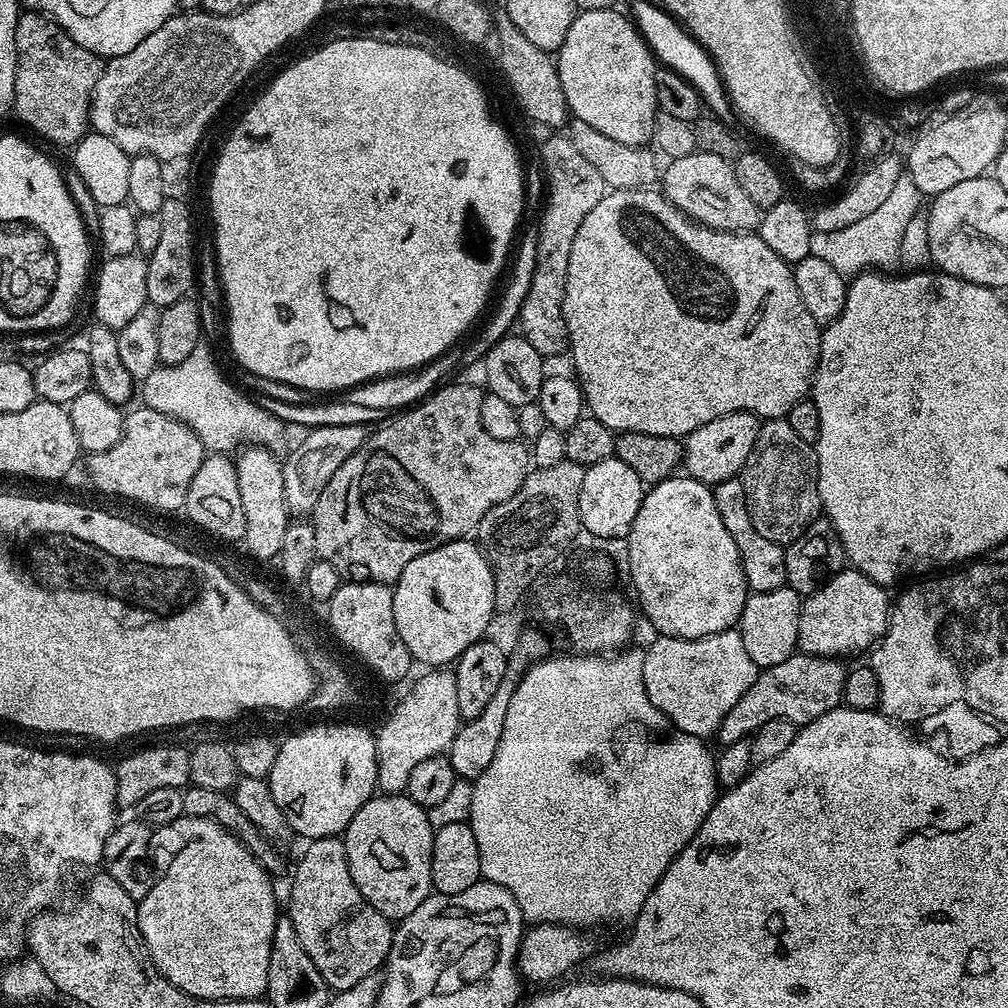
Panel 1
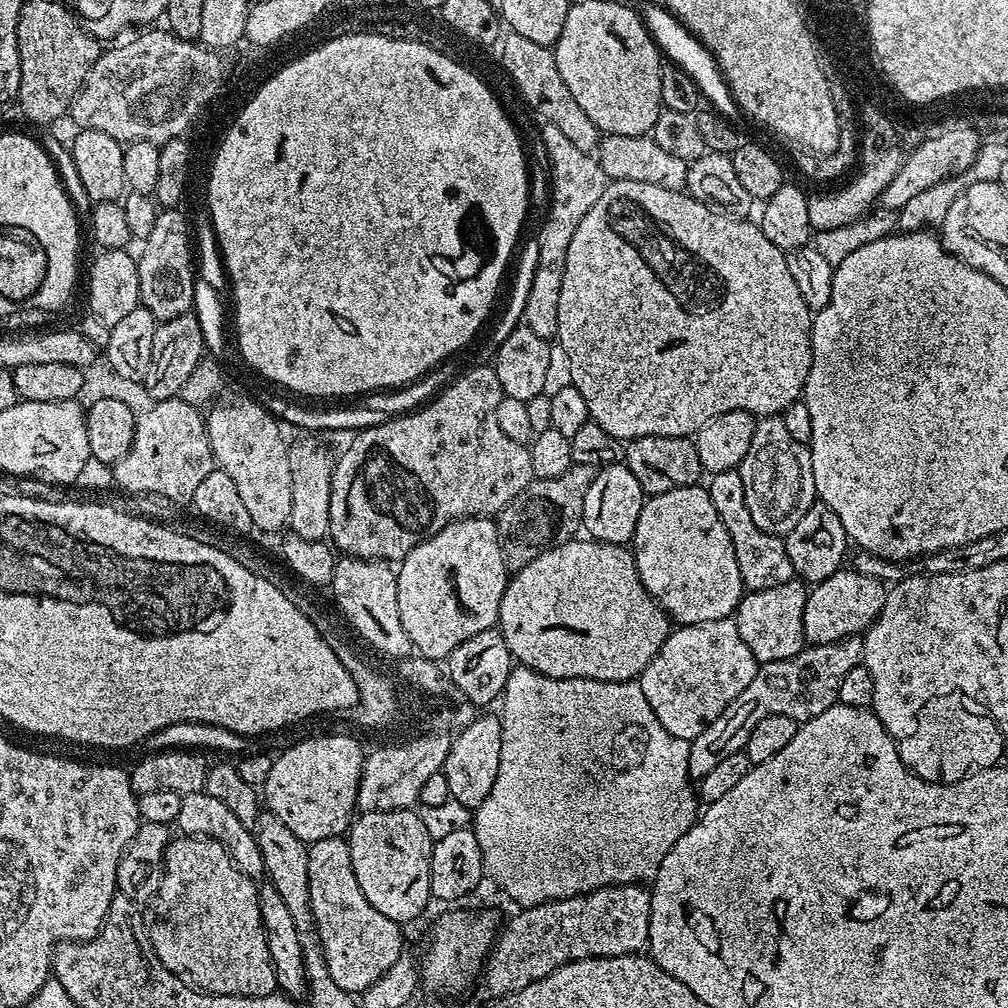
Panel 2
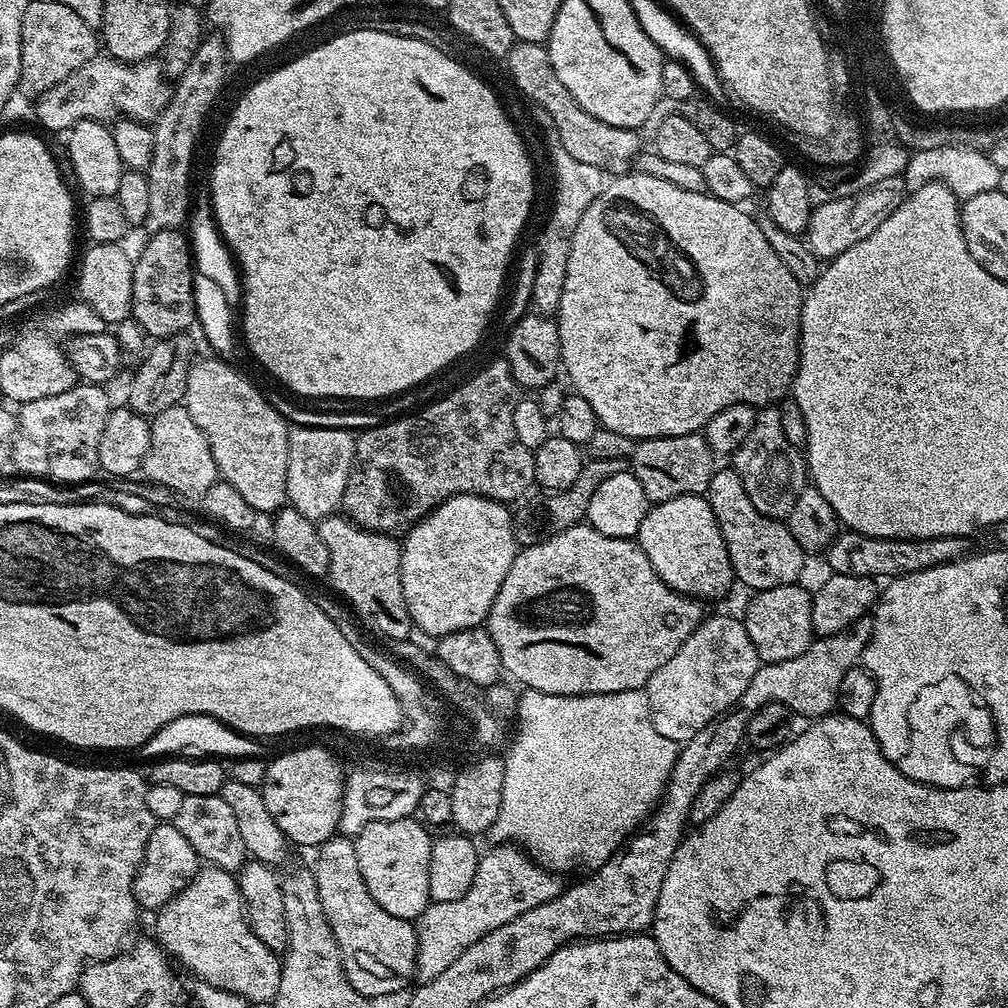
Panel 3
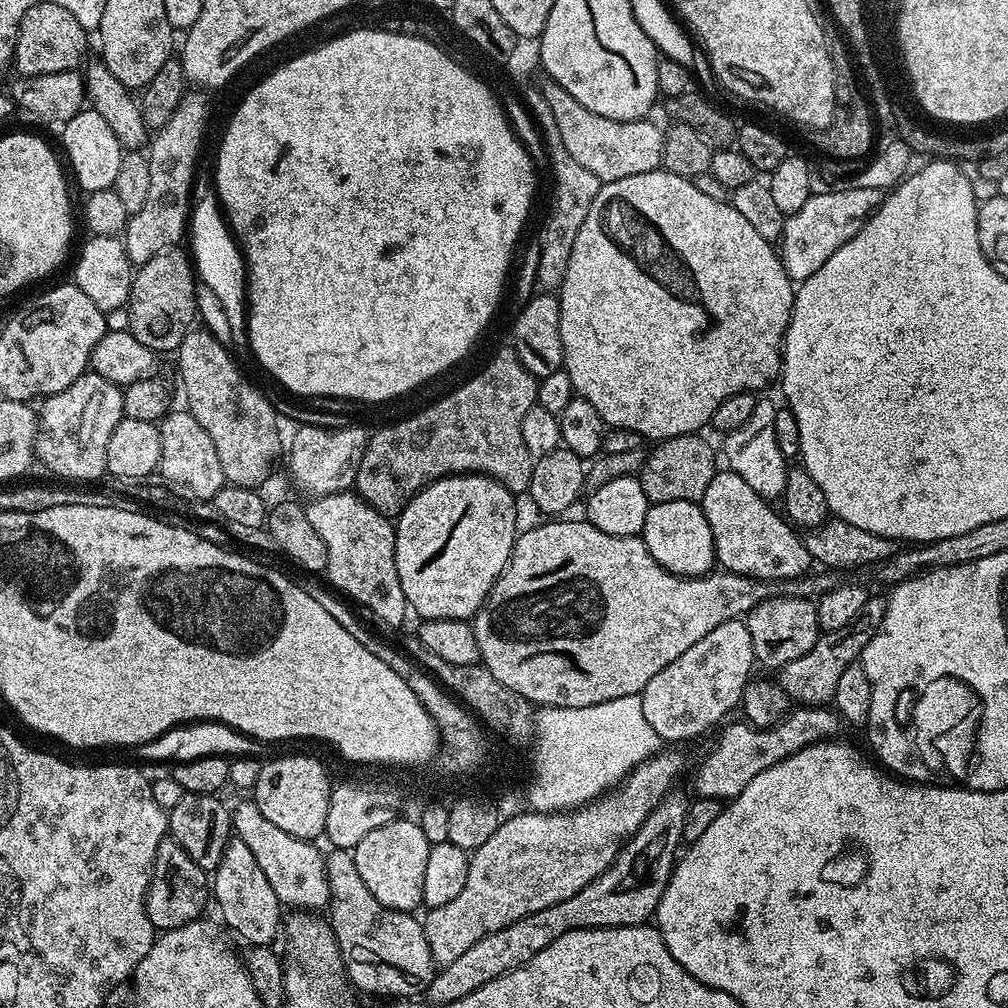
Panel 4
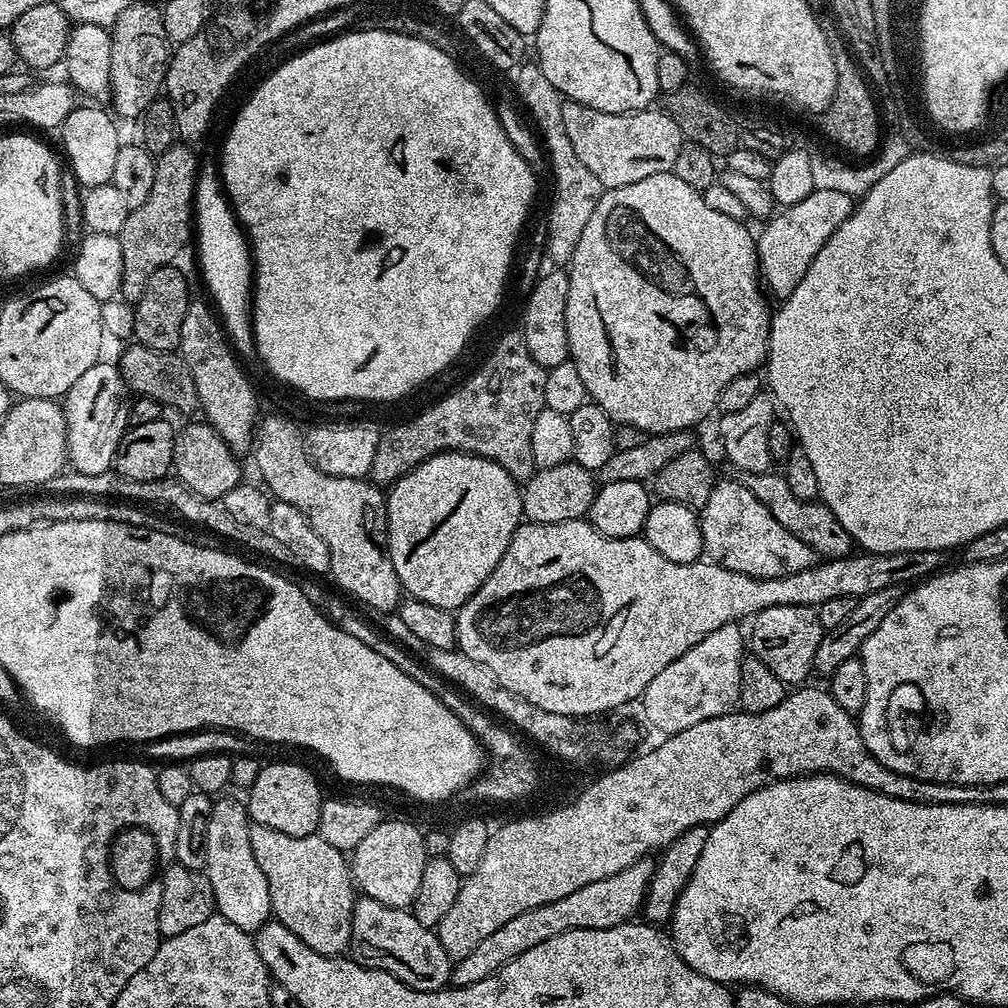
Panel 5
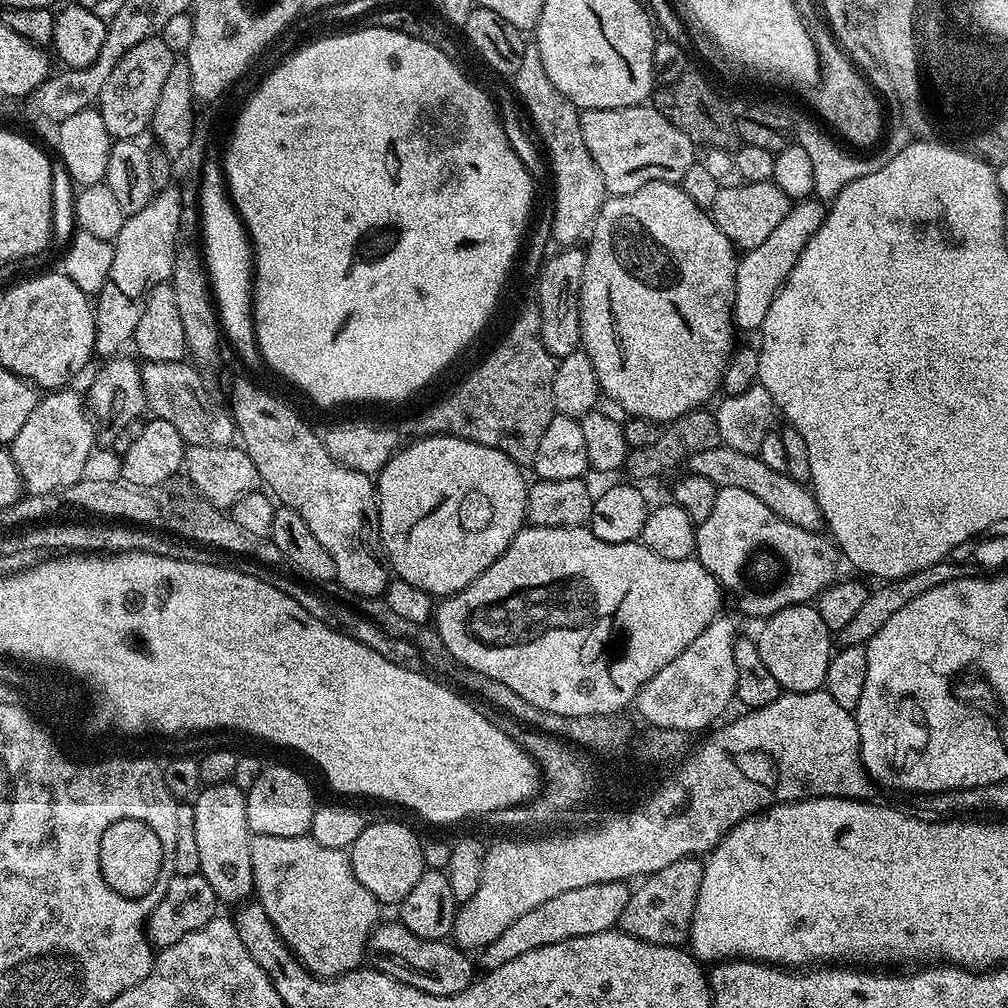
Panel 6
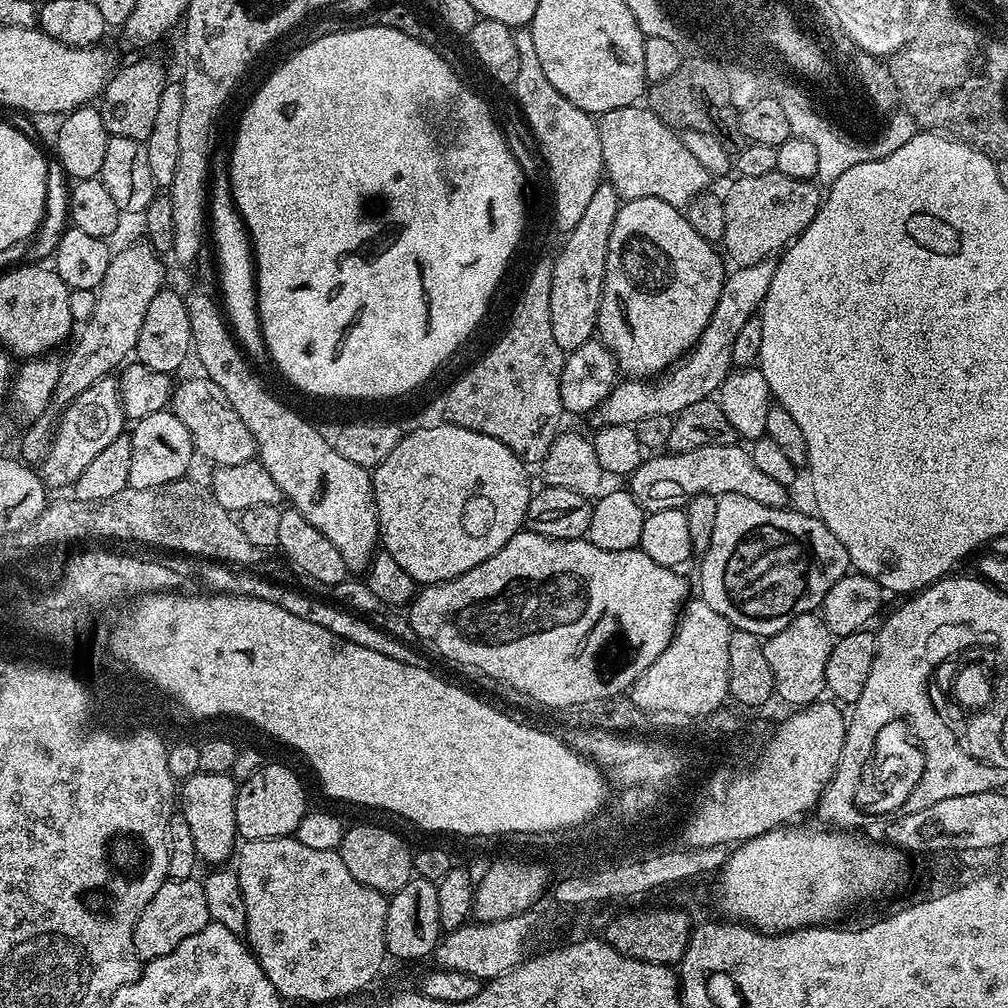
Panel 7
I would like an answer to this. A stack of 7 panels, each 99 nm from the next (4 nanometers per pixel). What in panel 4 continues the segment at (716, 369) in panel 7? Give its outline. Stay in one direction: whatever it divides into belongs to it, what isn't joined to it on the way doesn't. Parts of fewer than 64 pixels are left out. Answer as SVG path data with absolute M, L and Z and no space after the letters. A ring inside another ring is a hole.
M849 186L849 188L836 188L833 192L828 191L813 191L812 196L806 198L802 210L787 213L784 229L778 241L778 253L786 274L794 282L810 278L810 274L814 274L814 270L824 270L826 258L830 258L834 254L834 250L845 247L850 242L850 238L854 238L854 234L858 234L858 230L862 230L862 226L867 220L871 216L877 215L882 207L882 192L879 188Z

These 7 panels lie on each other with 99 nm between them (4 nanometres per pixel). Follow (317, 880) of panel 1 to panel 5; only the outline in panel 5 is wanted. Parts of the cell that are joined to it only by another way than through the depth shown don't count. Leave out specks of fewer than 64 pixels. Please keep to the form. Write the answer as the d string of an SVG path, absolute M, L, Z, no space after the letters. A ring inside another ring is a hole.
M361 895L357 899L352 911L350 956L364 968L382 970L386 974L398 978L398 982L402 982L419 992L437 992L439 988L449 987L452 979L454 961L448 957L446 950L442 950L442 942L433 929L422 926L422 922L418 922L418 918L412 915L409 909L386 906L365 895Z

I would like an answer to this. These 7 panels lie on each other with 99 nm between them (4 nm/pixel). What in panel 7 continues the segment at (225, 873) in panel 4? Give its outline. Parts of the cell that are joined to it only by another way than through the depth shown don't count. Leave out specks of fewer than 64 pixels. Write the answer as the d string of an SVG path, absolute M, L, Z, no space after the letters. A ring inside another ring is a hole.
M196 772L186 778L178 788L178 810L186 818L190 826L190 835L194 837L194 850L201 861L208 866L220 866L231 861L234 849L238 844L236 819L234 818L234 802L236 801L237 781L227 772L210 774Z

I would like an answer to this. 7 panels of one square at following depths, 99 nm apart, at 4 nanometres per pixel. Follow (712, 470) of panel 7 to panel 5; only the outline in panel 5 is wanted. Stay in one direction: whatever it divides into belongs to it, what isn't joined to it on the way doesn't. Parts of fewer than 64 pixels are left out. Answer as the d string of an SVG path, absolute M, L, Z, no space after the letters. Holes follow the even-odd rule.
M769 470L753 476L745 475L742 482L748 487L750 494L754 494L754 498L758 498L758 502L762 502L762 506L766 506L766 510L770 510L770 514L774 514L774 518L778 518L778 522L782 522L782 526L786 526L786 530L794 534L794 538L806 542L806 546L810 546L817 557L837 560L853 551L850 534L842 530L842 522L834 518L832 511L823 502L795 497L786 478L779 471Z

